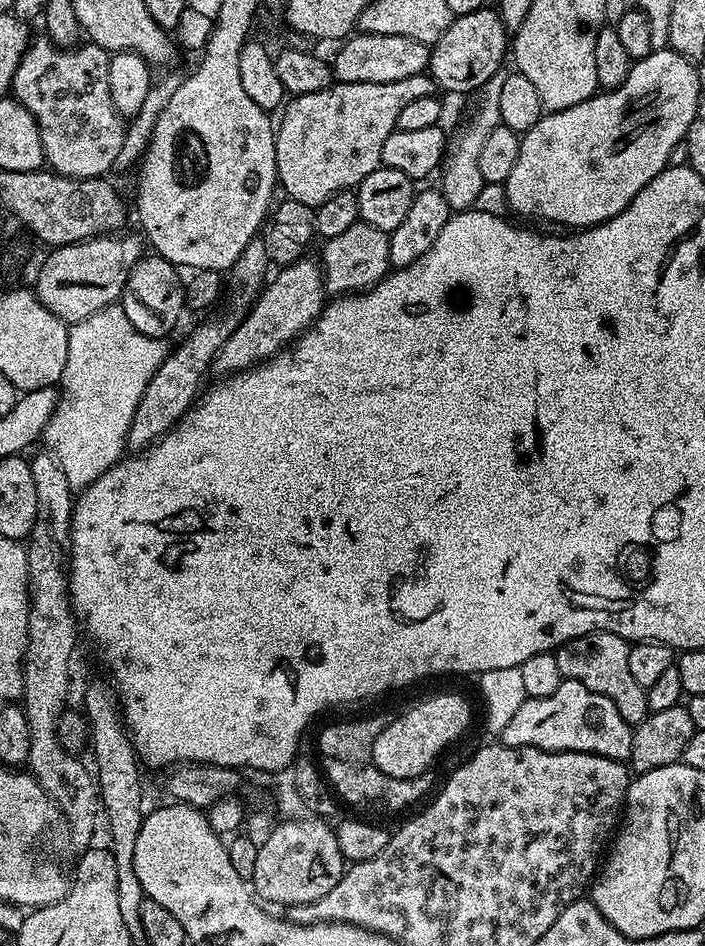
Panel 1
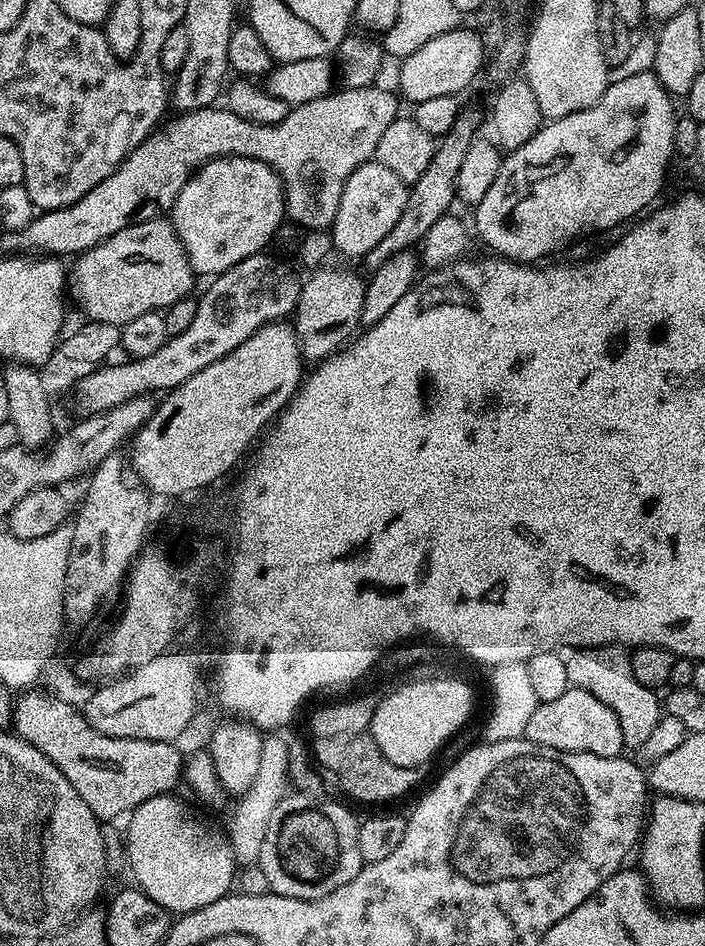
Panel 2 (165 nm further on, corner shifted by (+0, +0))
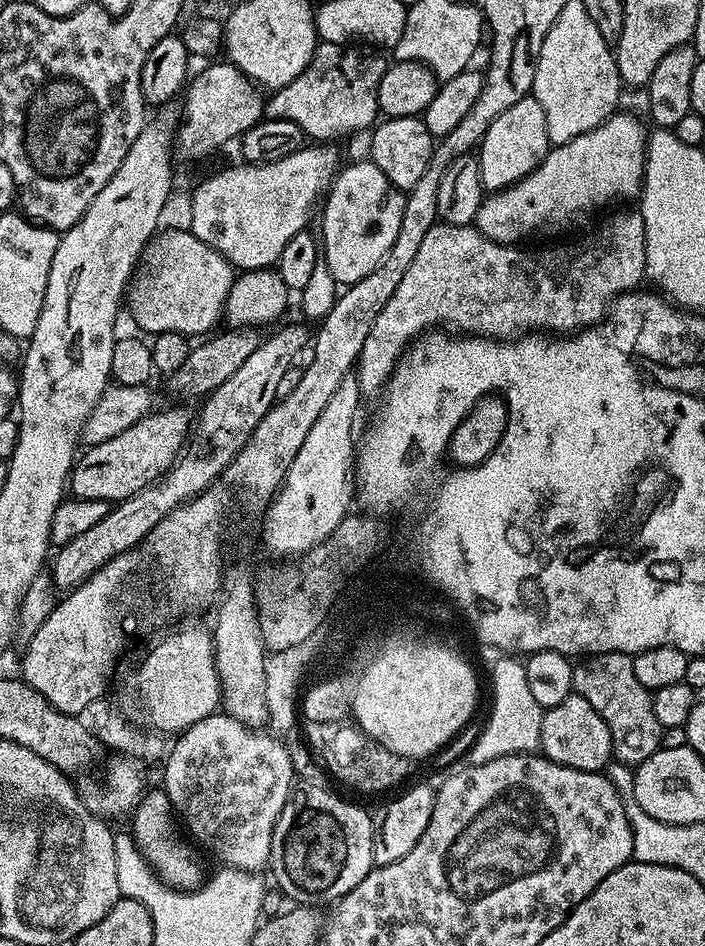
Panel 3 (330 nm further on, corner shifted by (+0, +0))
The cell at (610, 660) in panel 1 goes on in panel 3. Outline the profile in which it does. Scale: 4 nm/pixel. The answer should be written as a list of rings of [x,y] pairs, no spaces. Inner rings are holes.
[[[597,652],[585,655],[579,663],[572,669],[572,691],[575,695],[586,698],[586,702],[590,702],[594,710],[598,710],[602,722],[606,722],[612,739],[613,757],[629,766],[646,762],[650,754],[654,754],[662,747],[662,729],[658,718],[654,718],[652,692],[646,686],[642,686],[642,682],[638,682],[638,677],[634,674],[632,656],[627,652]]]

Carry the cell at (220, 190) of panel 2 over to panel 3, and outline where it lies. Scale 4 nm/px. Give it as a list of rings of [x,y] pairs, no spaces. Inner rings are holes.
[[[305,146],[299,148],[294,154],[290,154],[286,158],[282,158],[278,162],[270,162],[269,164],[245,164],[237,163],[237,168],[224,168],[221,172],[214,176],[208,177],[202,184],[198,185],[192,192],[192,224],[190,231],[194,233],[202,242],[206,242],[206,246],[210,246],[214,250],[218,250],[218,254],[225,256],[233,269],[236,270],[251,270],[253,268],[272,268],[277,263],[282,254],[282,246],[286,246],[286,242],[290,242],[290,238],[294,238],[294,234],[305,231],[309,227],[308,219],[317,211],[318,205],[321,203],[322,197],[327,193],[337,171],[338,163],[336,164],[336,152],[330,148],[332,146],[314,146],[311,148]]]

